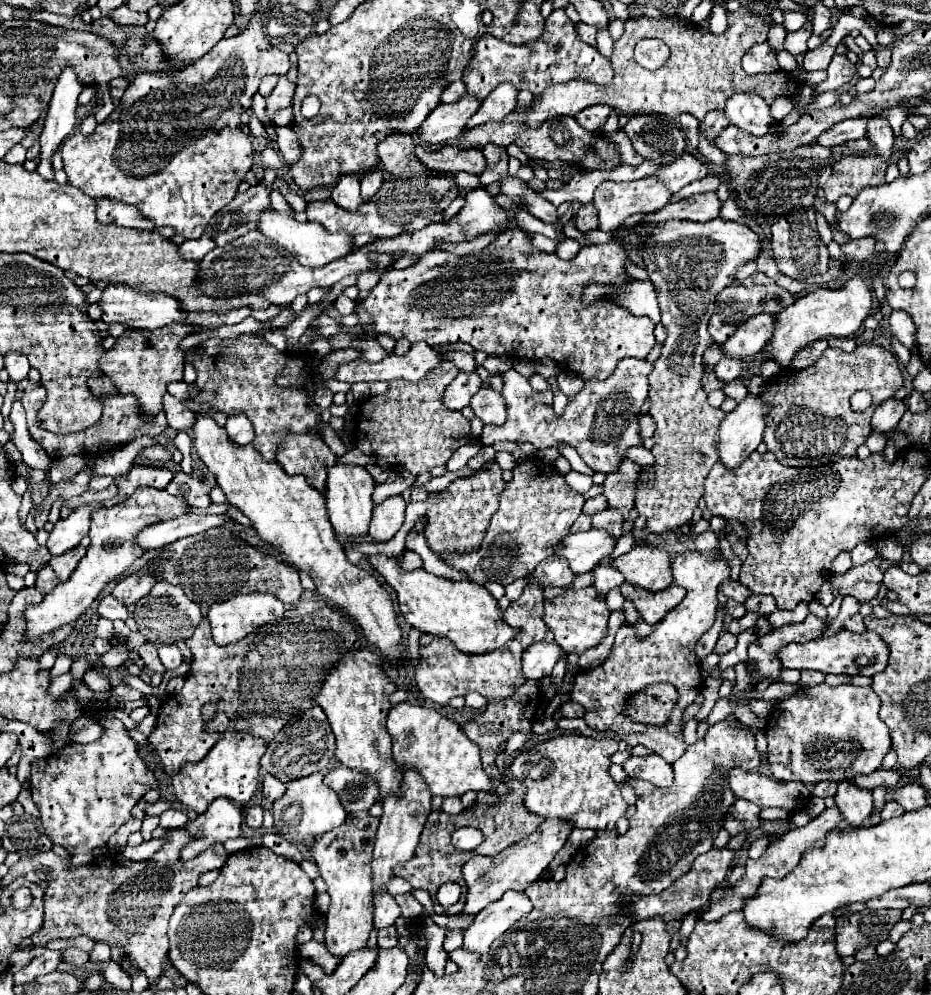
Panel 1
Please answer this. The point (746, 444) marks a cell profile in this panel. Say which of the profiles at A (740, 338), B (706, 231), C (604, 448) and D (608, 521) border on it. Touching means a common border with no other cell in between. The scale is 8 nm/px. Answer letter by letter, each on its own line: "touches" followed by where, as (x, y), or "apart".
A: apart
B: touches (714, 438)
C: apart
D: apart

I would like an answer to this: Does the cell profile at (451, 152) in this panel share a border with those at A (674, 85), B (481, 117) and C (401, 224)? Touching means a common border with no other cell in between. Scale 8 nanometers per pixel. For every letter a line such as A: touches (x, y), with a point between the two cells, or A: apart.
A: touches (468, 147)
B: apart
C: touches (443, 172)

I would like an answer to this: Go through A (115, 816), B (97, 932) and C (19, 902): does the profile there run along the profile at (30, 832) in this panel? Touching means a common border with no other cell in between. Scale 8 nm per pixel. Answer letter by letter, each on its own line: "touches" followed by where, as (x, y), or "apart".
A: touches (44, 831)
B: touches (35, 854)
C: apart

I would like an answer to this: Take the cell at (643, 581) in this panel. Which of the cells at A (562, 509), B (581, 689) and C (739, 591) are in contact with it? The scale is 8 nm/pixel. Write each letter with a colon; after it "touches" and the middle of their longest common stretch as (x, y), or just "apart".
A: apart
B: touches (670, 574)
C: apart

